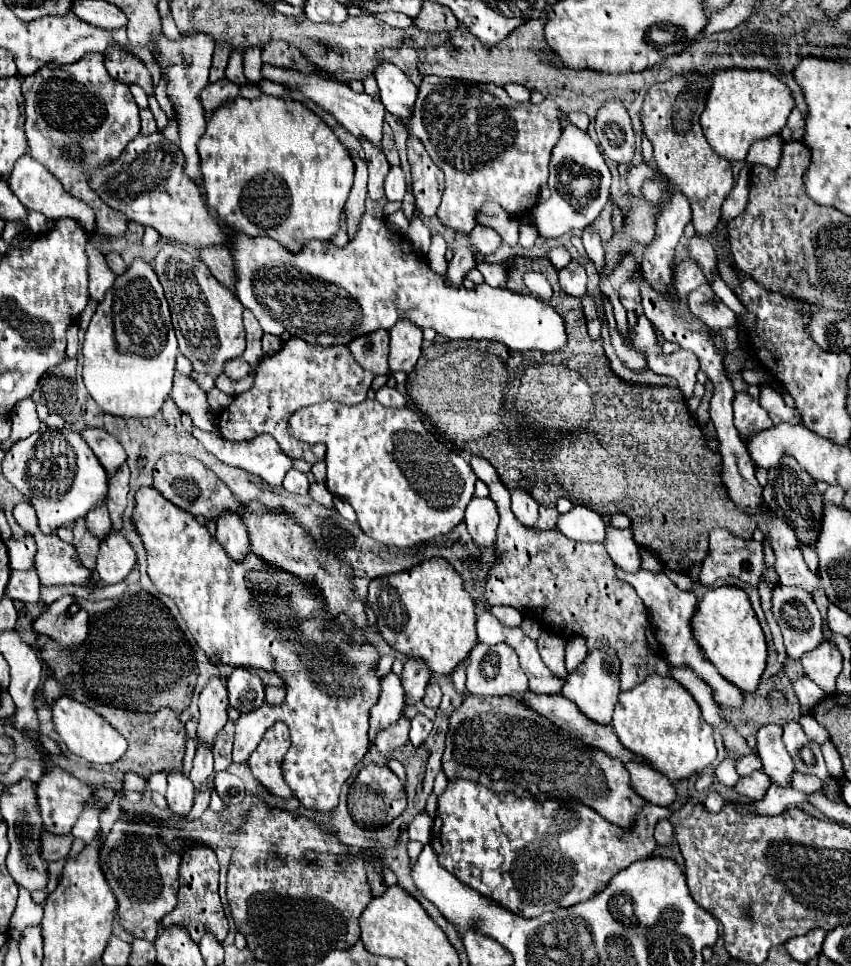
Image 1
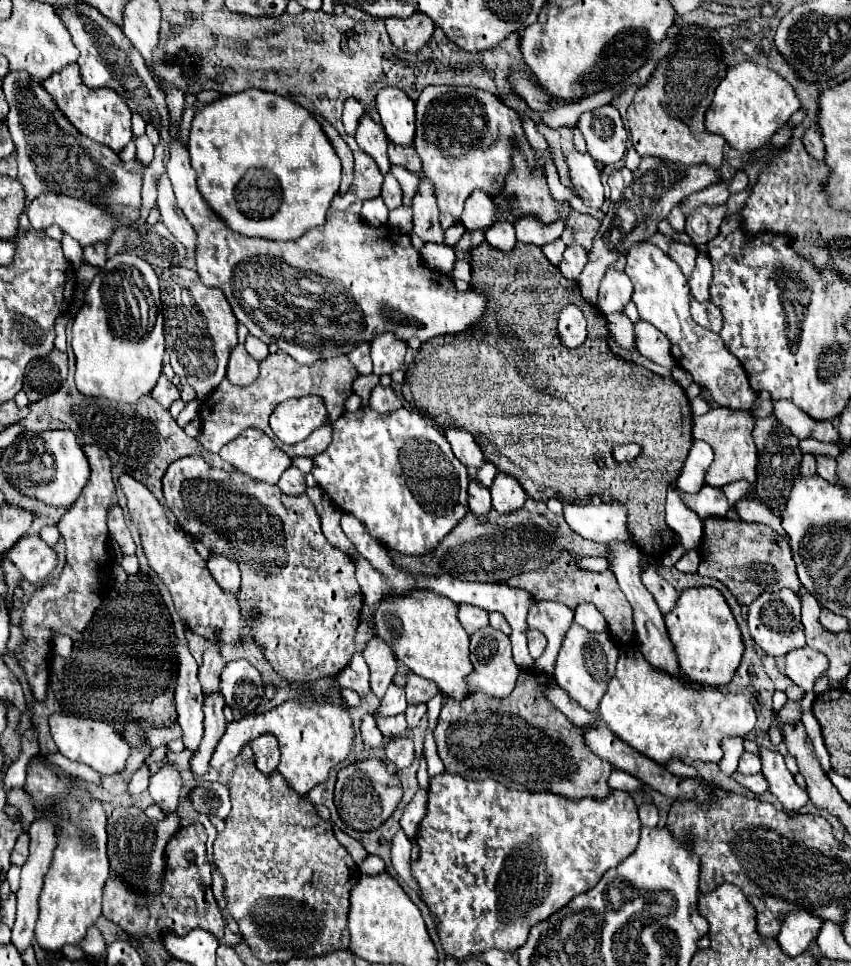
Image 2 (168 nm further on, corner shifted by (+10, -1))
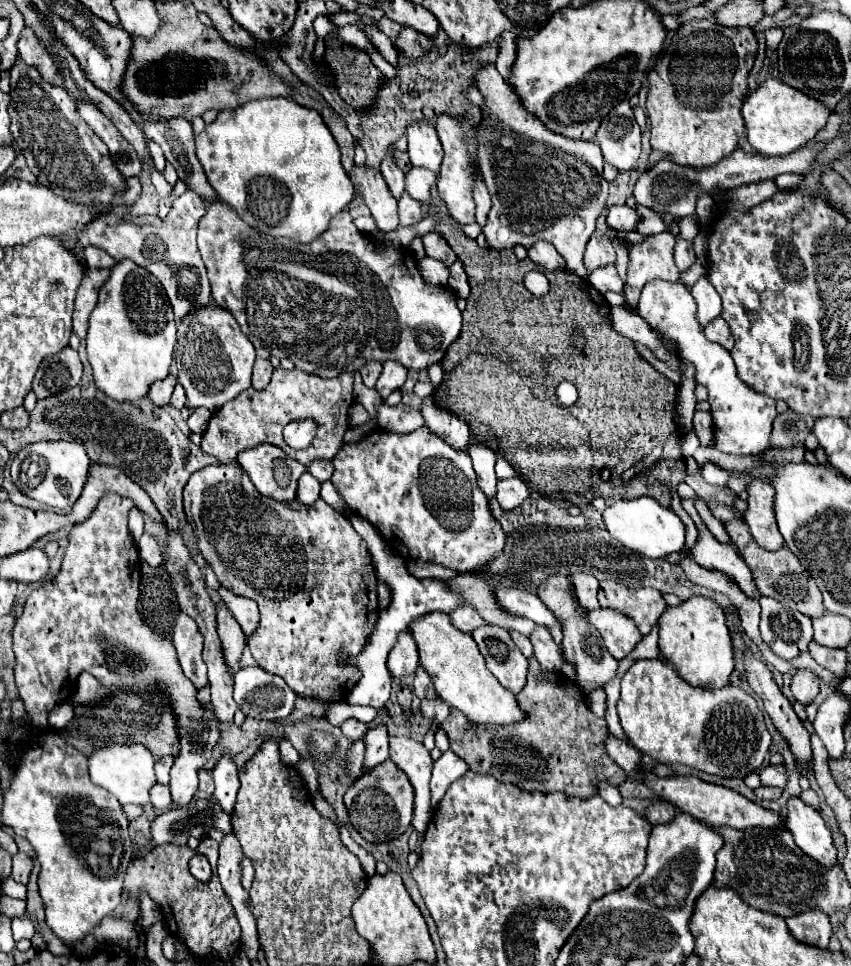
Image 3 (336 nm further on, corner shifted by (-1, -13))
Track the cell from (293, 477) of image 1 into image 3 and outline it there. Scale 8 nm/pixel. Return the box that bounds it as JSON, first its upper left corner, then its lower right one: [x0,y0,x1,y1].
[296,472,320,504]

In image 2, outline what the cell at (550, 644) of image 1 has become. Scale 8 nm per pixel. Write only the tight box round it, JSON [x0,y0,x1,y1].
[527,630,547,658]

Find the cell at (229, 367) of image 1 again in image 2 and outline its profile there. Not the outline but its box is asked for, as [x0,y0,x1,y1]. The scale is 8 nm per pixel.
[227,344,259,386]

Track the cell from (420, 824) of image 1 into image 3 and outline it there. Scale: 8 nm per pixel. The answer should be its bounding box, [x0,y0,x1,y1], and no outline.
[430,750,468,810]

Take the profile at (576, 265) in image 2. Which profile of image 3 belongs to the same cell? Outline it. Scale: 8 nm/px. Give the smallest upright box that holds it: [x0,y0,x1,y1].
[584,232,616,274]

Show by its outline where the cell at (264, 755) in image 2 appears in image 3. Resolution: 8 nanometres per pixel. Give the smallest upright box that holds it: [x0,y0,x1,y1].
[280,740,300,766]

